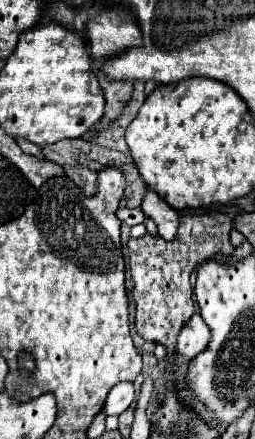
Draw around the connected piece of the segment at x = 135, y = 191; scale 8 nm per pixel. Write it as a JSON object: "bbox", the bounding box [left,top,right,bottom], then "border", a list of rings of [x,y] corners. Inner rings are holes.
{"bbox":[41,139,147,207],"border":[[[63,139],[63,141],[59,141],[59,143],[53,143],[53,145],[43,147],[41,153],[43,153],[45,159],[49,159],[49,161],[61,165],[61,167],[65,169],[67,177],[73,179],[77,187],[91,187],[91,185],[95,185],[97,173],[103,171],[103,169],[109,167],[109,165],[119,167],[119,169],[123,171],[125,183],[127,183],[125,195],[123,195],[123,201],[121,201],[121,207],[139,207],[141,201],[143,201],[143,191],[145,191],[147,185],[145,185],[145,181],[141,179],[141,175],[139,175],[139,171],[137,171],[137,167],[135,167],[135,163],[133,163],[133,159],[131,159],[129,153],[105,149],[105,147],[101,147],[99,143],[95,143],[95,141],[83,141],[83,139]]]}

